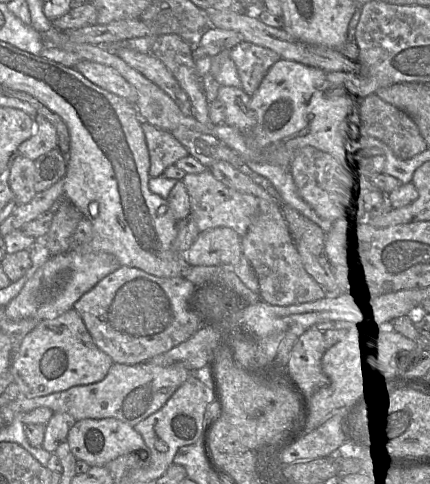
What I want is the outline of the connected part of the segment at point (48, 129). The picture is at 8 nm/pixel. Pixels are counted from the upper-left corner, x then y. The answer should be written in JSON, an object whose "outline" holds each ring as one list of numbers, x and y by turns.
{"outline":[[37,114,34,134,19,146,19,154,37,160,41,155,58,147,58,134,54,125,45,117]]}

